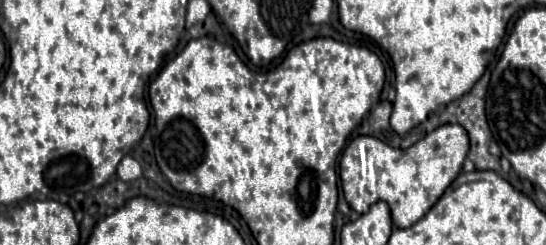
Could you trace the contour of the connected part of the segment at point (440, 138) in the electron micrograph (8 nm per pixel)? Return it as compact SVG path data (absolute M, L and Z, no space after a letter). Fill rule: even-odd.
M442 125L408 149L392 149L370 135L354 137L340 159L342 191L350 207L366 213L378 199L386 201L392 211L396 227L410 227L440 199L446 187L462 171L468 153L468 135L460 125Z

